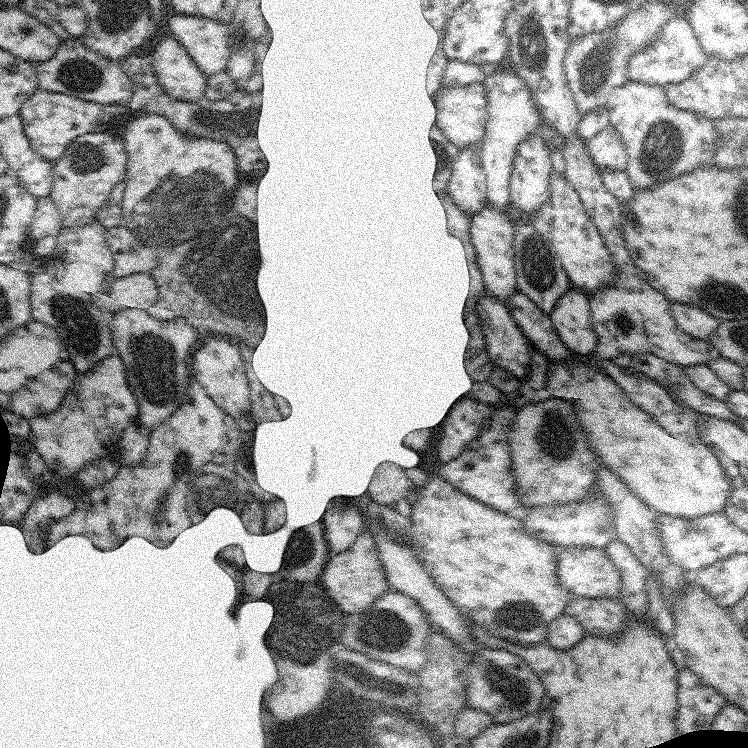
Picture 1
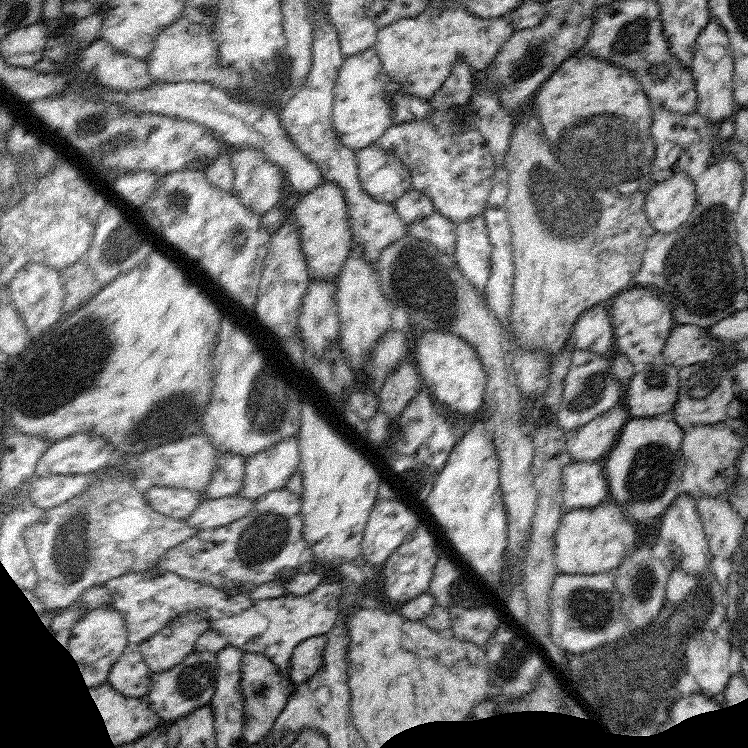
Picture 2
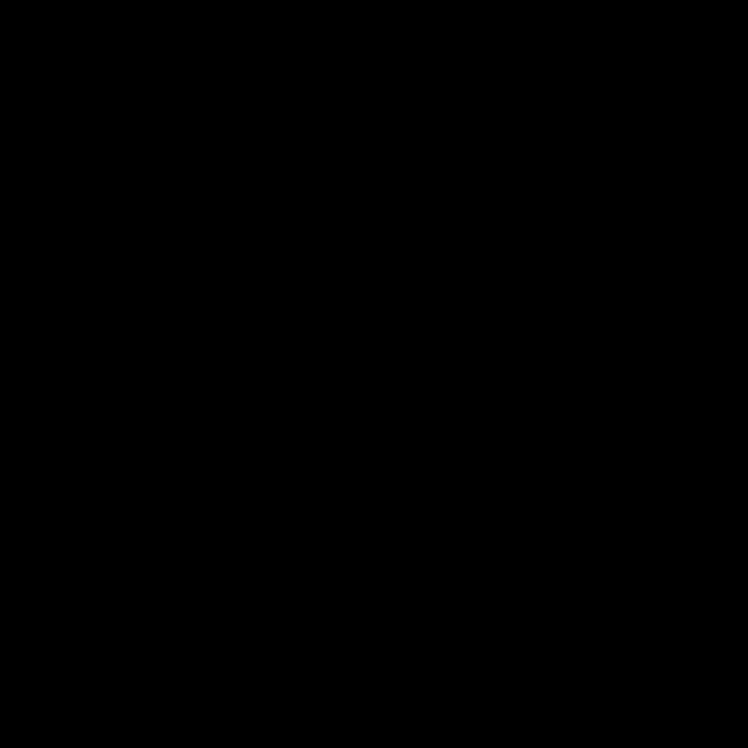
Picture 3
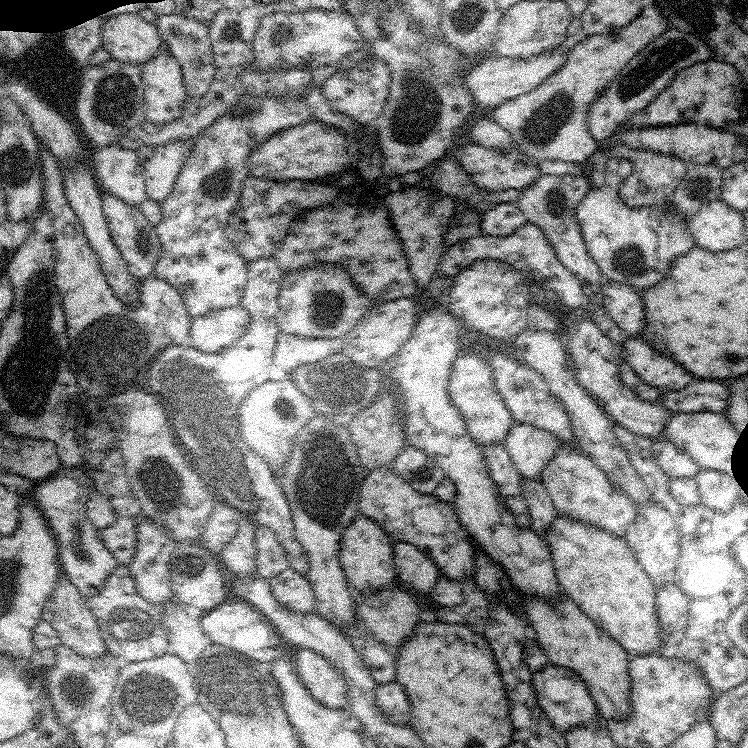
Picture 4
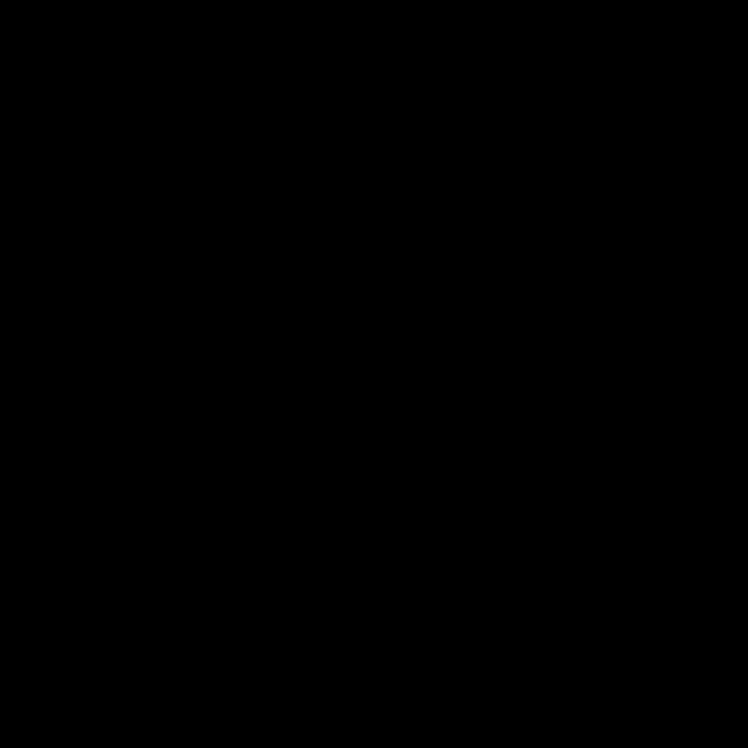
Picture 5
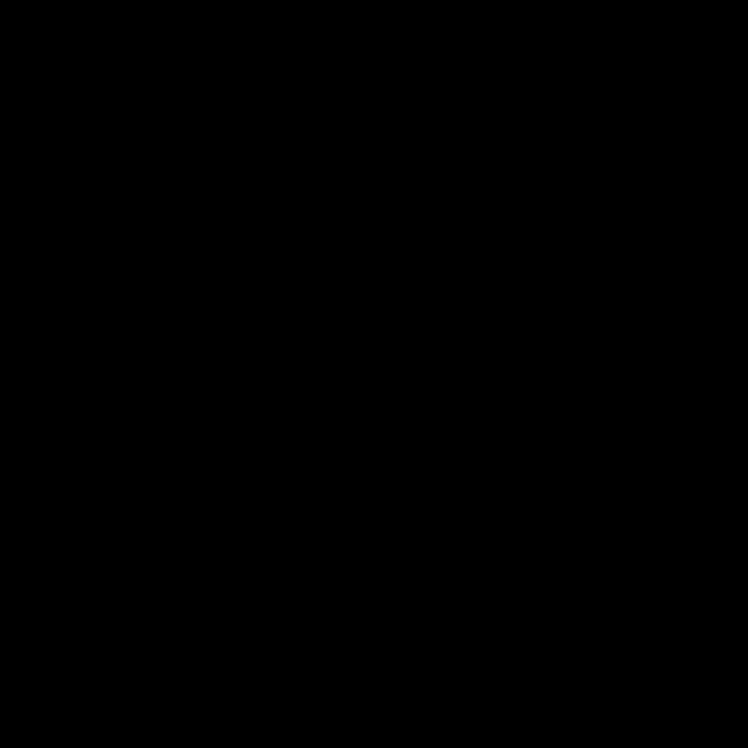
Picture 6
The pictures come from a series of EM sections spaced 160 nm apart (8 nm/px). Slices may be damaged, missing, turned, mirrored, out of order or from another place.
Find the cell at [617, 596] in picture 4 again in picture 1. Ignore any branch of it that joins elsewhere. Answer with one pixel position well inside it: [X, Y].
[655, 446]

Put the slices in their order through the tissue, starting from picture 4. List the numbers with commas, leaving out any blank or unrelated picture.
4, 1, 2

